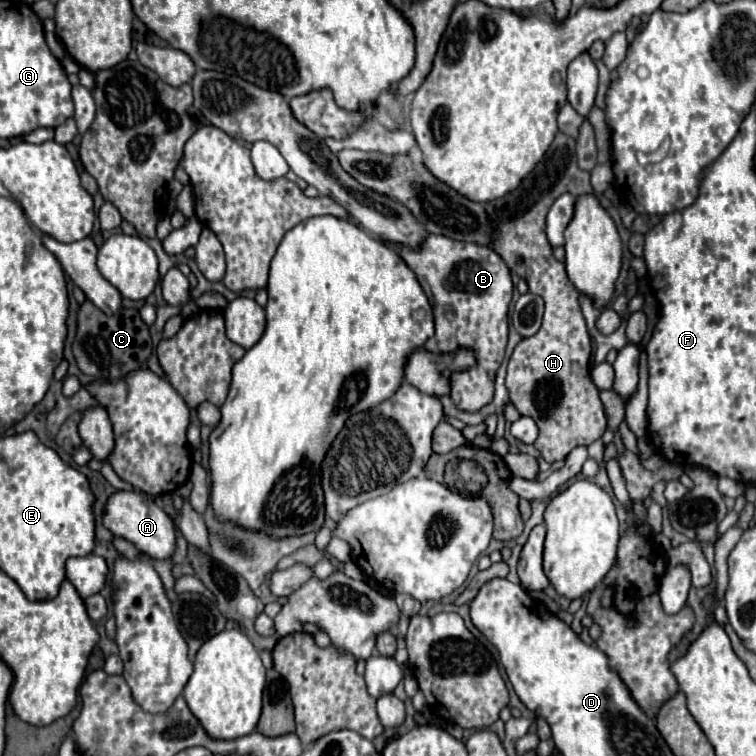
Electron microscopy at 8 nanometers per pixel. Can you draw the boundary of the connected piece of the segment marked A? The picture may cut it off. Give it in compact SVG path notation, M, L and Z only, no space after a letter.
M117 491L109 501L107 501L107 511L103 517L103 523L115 537L123 537L131 541L141 553L149 555L155 561L171 559L177 549L177 535L175 535L175 523L173 519L155 505L153 499L149 499L145 493L133 491Z

